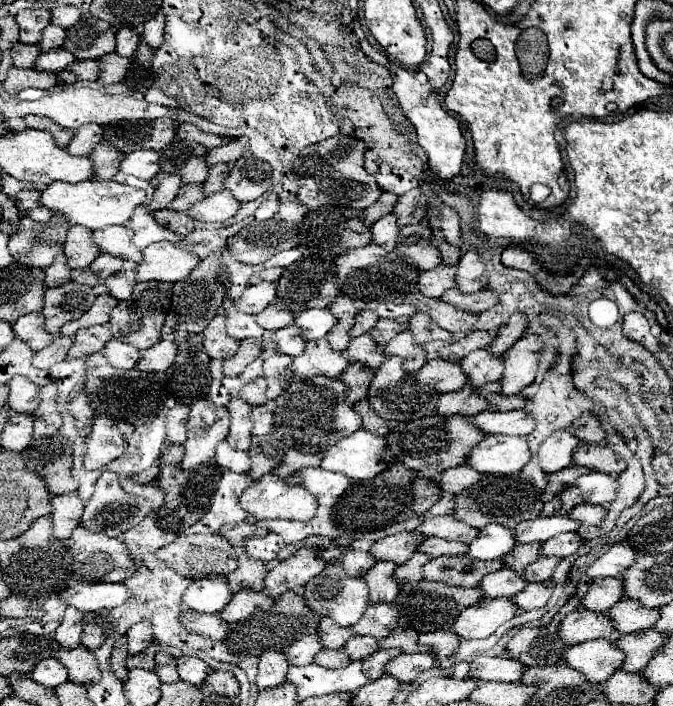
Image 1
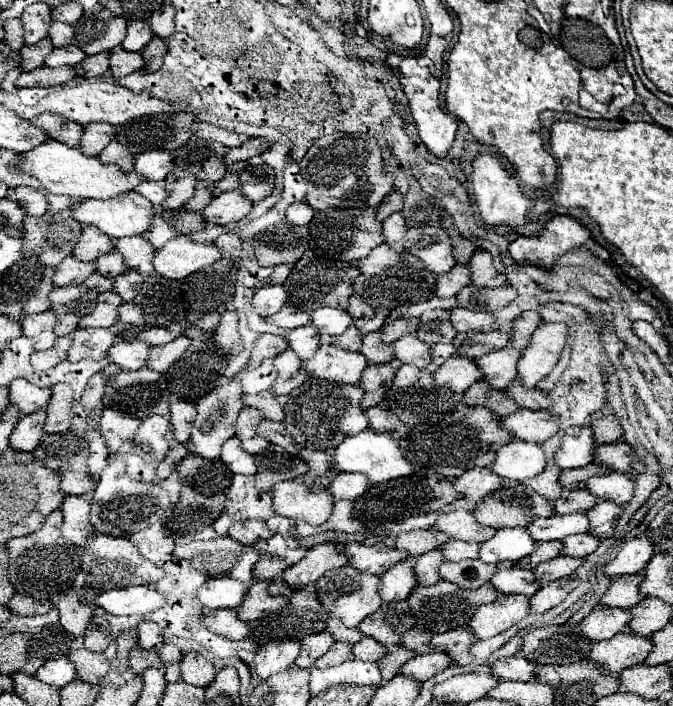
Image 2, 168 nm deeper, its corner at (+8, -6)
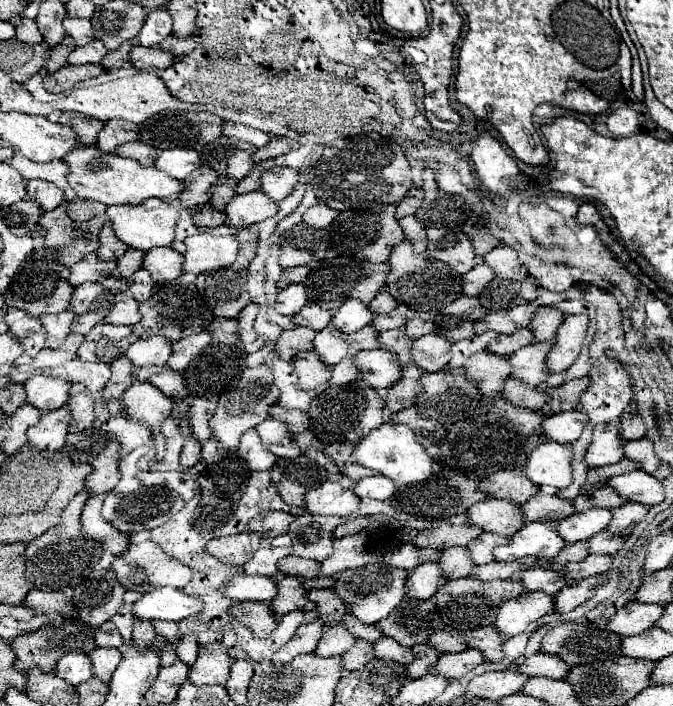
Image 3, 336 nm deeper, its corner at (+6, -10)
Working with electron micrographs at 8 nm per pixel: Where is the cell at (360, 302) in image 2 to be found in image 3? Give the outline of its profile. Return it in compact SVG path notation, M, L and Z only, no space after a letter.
M378 292L376 298L368 306L370 306L372 314L388 314L388 312L392 312L396 308L396 302L388 292Z

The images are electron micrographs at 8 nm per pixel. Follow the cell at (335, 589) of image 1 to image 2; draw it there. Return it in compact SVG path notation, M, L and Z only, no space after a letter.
M350 564L326 572L318 582L316 582L316 592L322 598L322 604L326 604L326 610L330 610L332 616L340 618L342 624L348 628L356 628L368 614L374 614L382 606L382 596L378 592L380 586L380 576L366 574Z

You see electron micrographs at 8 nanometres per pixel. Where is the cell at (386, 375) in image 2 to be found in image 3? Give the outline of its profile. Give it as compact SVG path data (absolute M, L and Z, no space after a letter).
M408 364L402 368L404 374L400 376L400 382L396 386L390 386L388 388L388 396L386 396L386 408L390 412L400 412L408 406L414 404L414 398L416 398L416 392L420 390L420 374L422 370L416 368L414 364Z

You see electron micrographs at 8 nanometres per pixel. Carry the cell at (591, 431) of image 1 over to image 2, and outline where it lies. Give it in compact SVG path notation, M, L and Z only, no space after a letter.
M612 410L596 412L590 420L590 426L594 426L594 438L598 438L598 444L620 442L620 438L622 438L622 428L616 422Z

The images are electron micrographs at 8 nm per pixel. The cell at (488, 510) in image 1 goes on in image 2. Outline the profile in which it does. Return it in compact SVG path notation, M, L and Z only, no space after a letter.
M510 482L510 486L502 494L494 494L494 498L486 498L474 510L474 516L484 526L498 528L516 528L528 526L538 518L548 518L554 514L554 504L544 496L536 494L532 488Z

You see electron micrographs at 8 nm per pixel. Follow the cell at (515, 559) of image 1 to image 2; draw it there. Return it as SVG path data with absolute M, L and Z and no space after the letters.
M540 542L534 550L534 554L526 558L526 568L532 570L542 562L548 562L548 560L560 556L560 552L562 552L562 542Z

